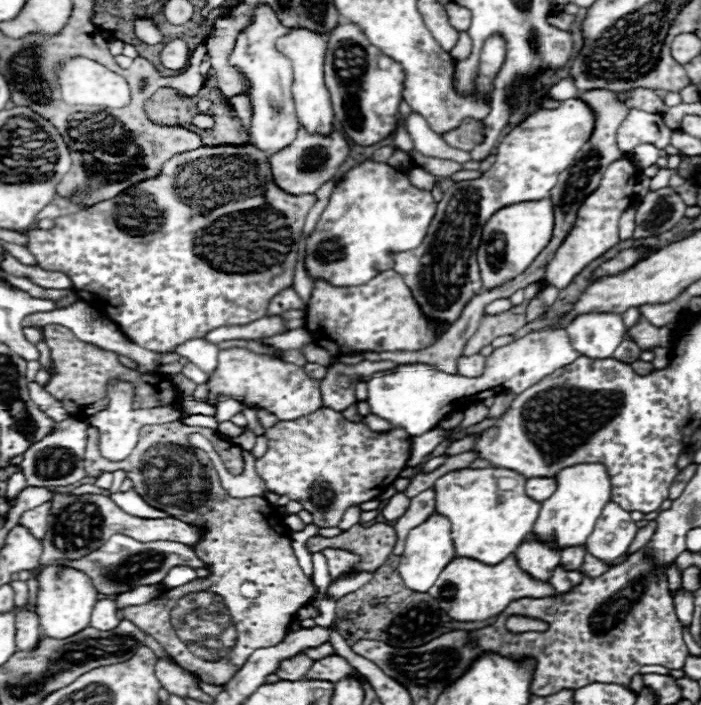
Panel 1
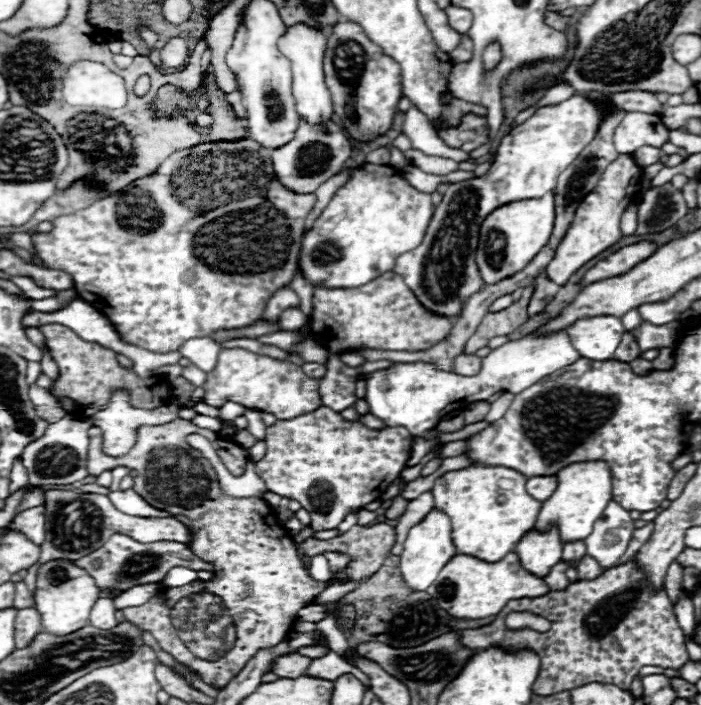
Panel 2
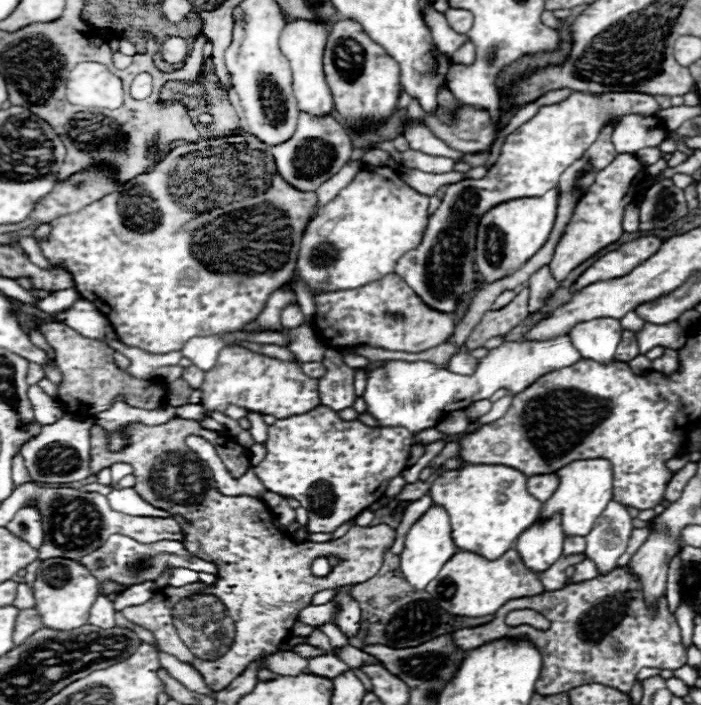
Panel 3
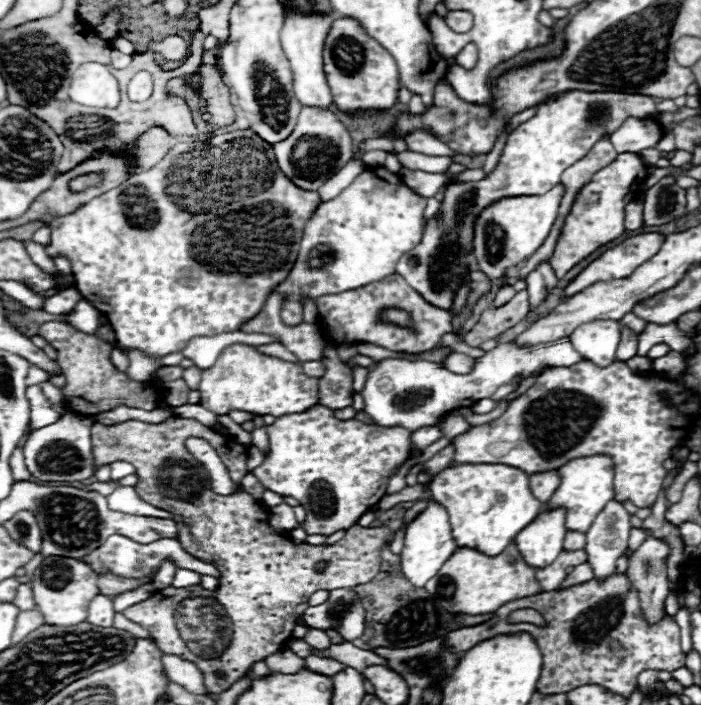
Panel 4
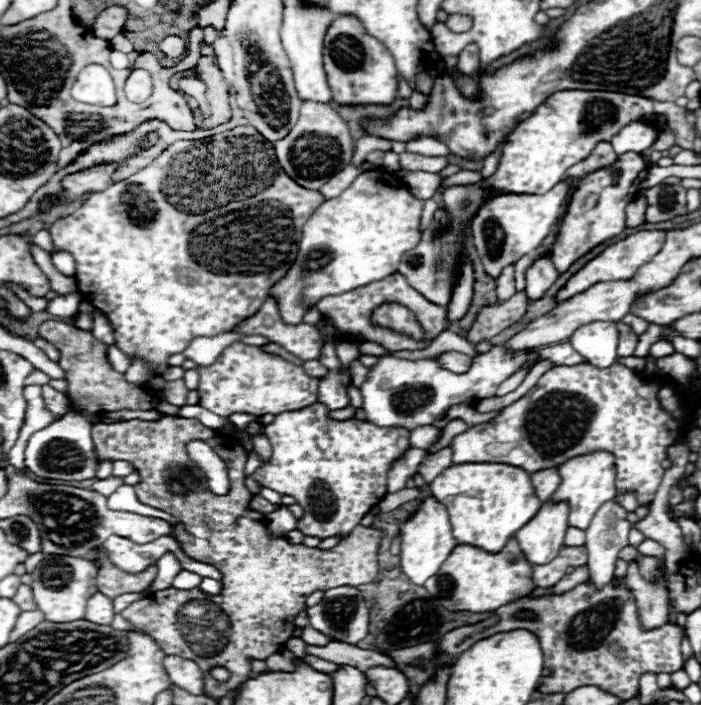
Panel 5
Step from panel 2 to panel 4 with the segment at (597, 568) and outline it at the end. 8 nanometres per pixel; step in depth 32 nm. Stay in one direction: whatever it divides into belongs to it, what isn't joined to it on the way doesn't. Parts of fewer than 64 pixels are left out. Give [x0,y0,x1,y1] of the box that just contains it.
[560,562,594,588]

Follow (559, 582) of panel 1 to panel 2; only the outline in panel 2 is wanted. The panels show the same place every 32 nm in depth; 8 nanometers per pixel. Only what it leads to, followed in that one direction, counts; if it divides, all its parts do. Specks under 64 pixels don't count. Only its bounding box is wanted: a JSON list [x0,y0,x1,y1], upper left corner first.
[544,562,570,590]

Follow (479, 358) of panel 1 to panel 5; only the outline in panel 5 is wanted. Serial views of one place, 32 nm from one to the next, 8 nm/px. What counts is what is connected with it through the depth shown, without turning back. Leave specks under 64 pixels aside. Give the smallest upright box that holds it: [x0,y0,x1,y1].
[438,352,472,374]

